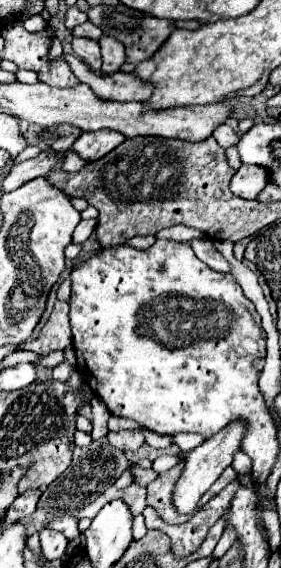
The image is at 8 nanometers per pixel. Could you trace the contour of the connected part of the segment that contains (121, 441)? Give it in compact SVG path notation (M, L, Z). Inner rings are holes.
M122 430L122 432L108 432L108 442L120 450L138 450L144 444L142 430Z

